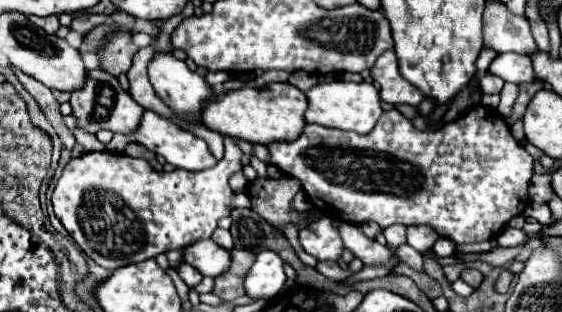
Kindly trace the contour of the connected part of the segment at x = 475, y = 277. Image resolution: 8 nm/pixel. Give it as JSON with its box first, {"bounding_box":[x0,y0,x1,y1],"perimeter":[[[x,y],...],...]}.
{"bounding_box":[462,269,484,289],"perimeter":[[[464,269],[464,271],[462,271],[462,279],[464,279],[468,285],[472,285],[474,289],[478,289],[484,277],[482,277],[482,273],[480,273],[478,269]]]}

